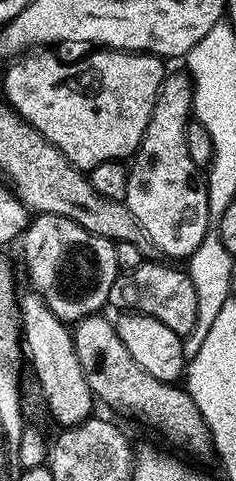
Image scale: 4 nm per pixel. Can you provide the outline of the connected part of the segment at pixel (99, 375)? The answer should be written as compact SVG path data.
M102 313L89 315L79 319L72 327L76 357L80 361L80 369L84 369L84 377L95 400L99 404L107 403L118 411L131 411L138 418L159 427L164 434L171 435L194 455L211 454L214 438L210 436L208 425L190 392L178 383L160 381L136 365L132 353L128 353L128 345L120 341L117 326L111 320L109 323L104 316Z

